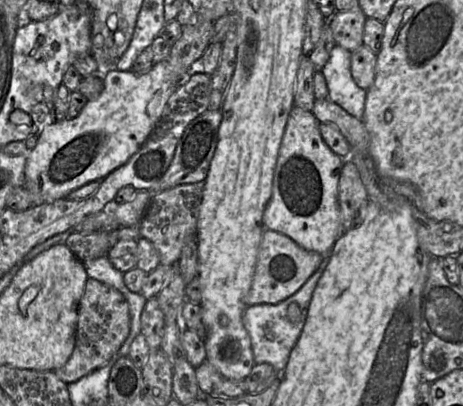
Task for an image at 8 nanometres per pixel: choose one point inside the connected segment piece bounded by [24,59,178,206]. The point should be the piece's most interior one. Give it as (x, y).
(69, 153)

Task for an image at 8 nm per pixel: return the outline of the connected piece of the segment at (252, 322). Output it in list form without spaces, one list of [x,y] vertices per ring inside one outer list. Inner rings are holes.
[[[329,255],[323,256],[322,263],[306,283],[293,295],[278,304],[258,304],[247,306],[243,312],[242,322],[250,337],[255,364],[267,363],[274,367],[279,376],[283,374],[288,363],[291,350],[295,346],[305,324],[310,302],[316,285],[330,261]],[[297,304],[301,316],[298,322],[291,322],[287,317],[288,306]]]

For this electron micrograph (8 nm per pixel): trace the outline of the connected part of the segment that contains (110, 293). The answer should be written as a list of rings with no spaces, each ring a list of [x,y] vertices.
[[[88,277],[78,306],[75,346],[67,362],[54,370],[56,376],[69,384],[106,365],[127,339],[130,324],[129,304],[123,294],[106,283]]]

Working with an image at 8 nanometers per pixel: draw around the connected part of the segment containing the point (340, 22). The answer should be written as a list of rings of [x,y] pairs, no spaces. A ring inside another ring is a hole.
[[[361,8],[337,12],[328,20],[336,45],[352,52],[363,44],[367,17]]]

